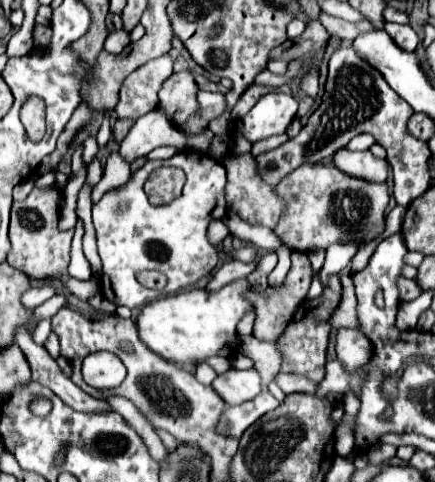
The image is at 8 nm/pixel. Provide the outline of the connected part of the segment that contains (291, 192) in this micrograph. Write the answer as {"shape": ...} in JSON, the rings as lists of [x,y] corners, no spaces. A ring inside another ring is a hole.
{"shape":[[[301,165],[283,177],[275,193],[285,199],[285,211],[273,233],[295,251],[309,251],[315,247],[327,249],[331,243],[339,241],[369,243],[385,229],[385,207],[389,203],[387,185],[347,177],[339,173],[335,165]]]}

